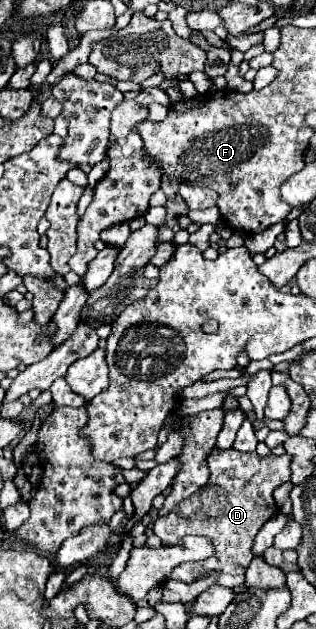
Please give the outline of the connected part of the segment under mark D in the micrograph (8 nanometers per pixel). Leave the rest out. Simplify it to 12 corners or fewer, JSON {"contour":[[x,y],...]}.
{"contour":[[213,448],[209,482],[157,518],[163,544],[209,536],[209,560],[181,564],[245,574],[255,534],[279,512],[289,454]]}

